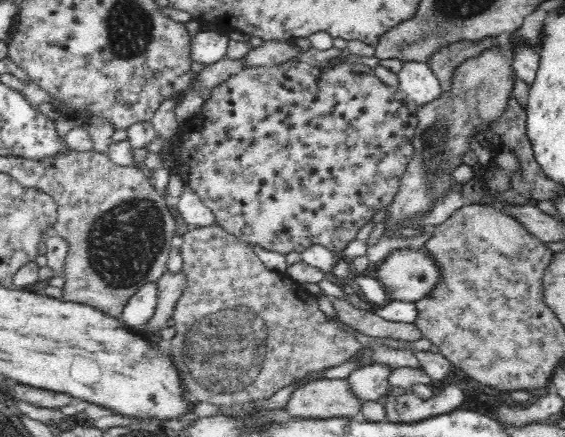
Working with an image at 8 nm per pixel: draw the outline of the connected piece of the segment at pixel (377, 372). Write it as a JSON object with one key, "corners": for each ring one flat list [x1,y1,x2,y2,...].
{"corners":[[371,364,357,368,347,376,351,391,362,401,369,401,374,395,385,394,389,388,391,368,383,364]]}

